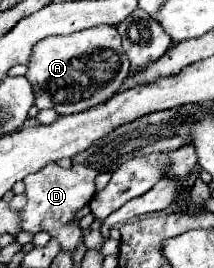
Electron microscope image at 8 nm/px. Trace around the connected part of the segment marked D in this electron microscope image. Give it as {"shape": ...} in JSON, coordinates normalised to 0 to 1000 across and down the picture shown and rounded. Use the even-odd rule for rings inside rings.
{"shape":[[[262,608],[220,612],[182,642],[154,642],[107,664],[117,679],[117,731],[126,761],[89,791],[98,836],[89,851],[107,866],[229,866],[238,888],[257,888],[285,910],[285,933],[350,940],[360,918],[388,903],[388,858],[369,836],[322,836],[322,821],[350,813],[350,791],[388,776],[449,720],[444,668],[458,642],[411,619],[346,612],[322,631],[299,631]]]}

